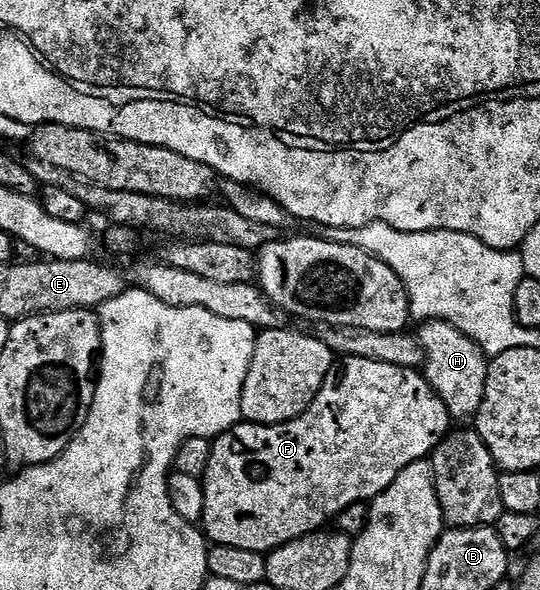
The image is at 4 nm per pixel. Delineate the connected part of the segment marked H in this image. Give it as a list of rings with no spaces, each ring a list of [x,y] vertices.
[[[443,320],[423,323],[416,332],[419,343],[426,352],[424,375],[432,390],[444,402],[455,421],[477,417],[484,402],[484,392],[488,382],[490,360],[482,347],[468,338],[456,326]]]

